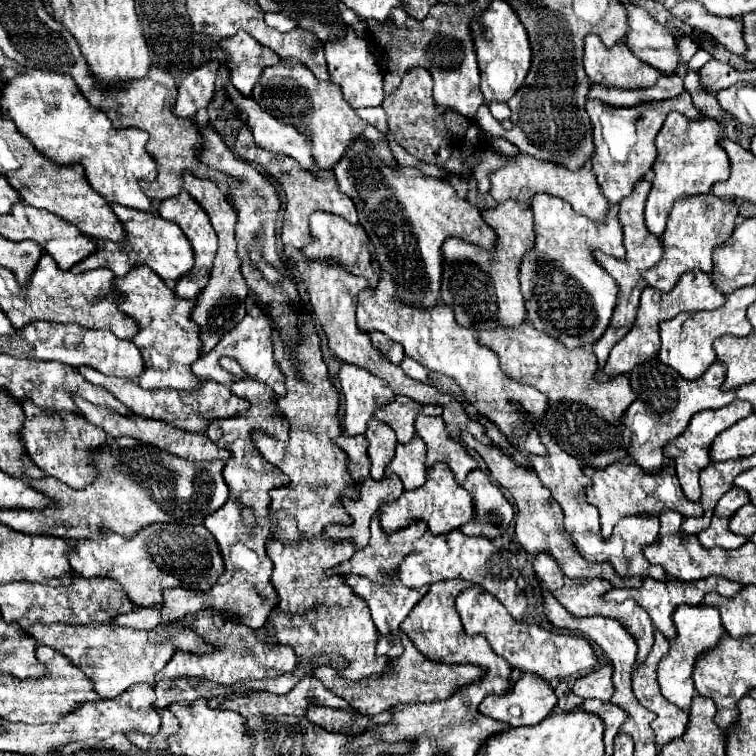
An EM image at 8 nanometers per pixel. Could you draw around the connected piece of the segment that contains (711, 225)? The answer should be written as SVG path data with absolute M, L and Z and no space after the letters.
M712 193L708 195L700 195L700 197L684 197L680 201L676 201L676 207L672 209L672 215L668 219L668 225L666 225L666 231L662 235L662 247L664 247L664 255L662 259L648 271L642 273L642 277L646 279L646 283L662 293L668 293L674 289L674 285L678 283L680 275L686 273L686 271L692 271L692 269L700 269L704 273L710 273L712 271L712 251L720 245L720 243L726 243L734 231L734 219L736 219L736 205L728 199L720 199Z

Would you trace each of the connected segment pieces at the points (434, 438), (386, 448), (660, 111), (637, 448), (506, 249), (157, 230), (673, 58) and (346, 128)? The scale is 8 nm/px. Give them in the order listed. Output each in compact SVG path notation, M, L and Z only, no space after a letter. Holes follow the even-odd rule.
M418 415L416 433L424 439L428 447L428 467L442 461L460 477L460 483L464 483L468 473L478 467L474 457L470 457L468 451L446 433L442 417Z
M372 419L368 423L366 439L370 443L368 455L370 455L370 461L372 461L370 477L374 481L380 481L384 477L384 471L386 471L388 463L392 461L394 451L396 451L396 445L398 445L396 443L396 435L386 423L380 423L378 419Z
M682 93L674 99L662 99L662 101L652 101L652 103L644 103L644 105L636 105L633 107L622 107L622 109L616 109L616 107L607 106L604 103L595 100L588 100L585 106L586 112L589 115L592 124L592 139L594 139L594 153L592 153L592 171L598 179L598 185L604 193L604 197L608 199L608 203L616 205L620 203L624 197L628 197L634 189L634 185L638 183L640 177L644 177L650 169L652 169L652 163L656 159L656 147L654 147L654 139L668 115L668 111L678 111L690 119L702 119L704 115L694 107L692 99L690 99L690 93Z
M650 359L648 363L642 363L632 369L628 375L632 383L632 391L636 391L636 401L624 411L624 425L630 429L632 439L628 447L628 457L644 469L644 473L660 471L662 467L662 449L666 443L676 439L684 429L688 427L692 415L704 411L704 409L720 409L736 399L736 391L722 391L726 367L722 363L712 363L710 369L694 379L686 381L682 379L674 369L660 363L658 359Z
M508 199L496 207L484 209L482 219L496 231L496 251L472 247L462 239L444 241L444 277L442 301L454 307L456 321L470 329L492 329L496 325L516 327L524 321L526 309L518 283L520 259L532 249L532 209L526 203Z
M116 203L112 205L112 211L120 219L120 223L124 225L126 239L128 239L128 243L132 243L132 251L138 253L140 263L148 265L164 281L176 281L178 277L186 275L192 269L192 265L194 265L192 247L190 247L186 235L180 231L180 227L176 227L176 223L164 221L156 213L136 211L136 209L130 209L130 207L120 207Z
M628 5L628 35L624 41L638 59L652 65L660 73L676 73L680 55L676 55L674 35L636 5Z
M280 59L274 67L264 67L260 79L256 81L256 87L252 89L252 99L264 107L270 115L276 119L282 119L284 123L296 127L300 133L308 135L314 143L314 159L320 169L332 169L340 157L346 153L350 141L358 135L364 135L368 141L374 143L374 153L388 165L396 163L392 157L392 151L388 147L386 135L380 133L376 127L364 123L356 111L344 101L340 87L332 81L318 81L304 63L298 59ZM288 73L288 75L280 75Z

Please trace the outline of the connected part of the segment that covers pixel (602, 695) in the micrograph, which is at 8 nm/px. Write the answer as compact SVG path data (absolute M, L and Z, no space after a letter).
M604 665L596 671L592 671L588 677L578 679L572 685L572 693L582 699L600 699L610 701L614 687L612 687L612 667Z

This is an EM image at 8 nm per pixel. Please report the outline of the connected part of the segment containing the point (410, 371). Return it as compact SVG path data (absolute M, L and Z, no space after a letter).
M404 359L404 361L400 363L400 367L402 367L402 371L404 371L408 377L412 377L412 379L416 379L416 381L422 381L422 383L428 383L428 371L424 371L424 367L420 367L414 359Z

